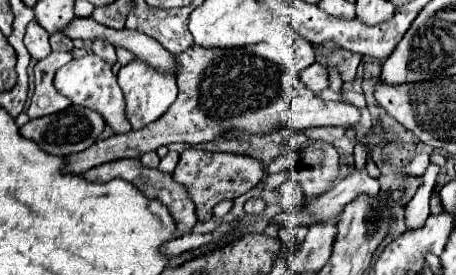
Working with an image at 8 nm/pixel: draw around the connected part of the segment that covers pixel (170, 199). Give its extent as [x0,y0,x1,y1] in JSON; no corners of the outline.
[84,160,196,236]

